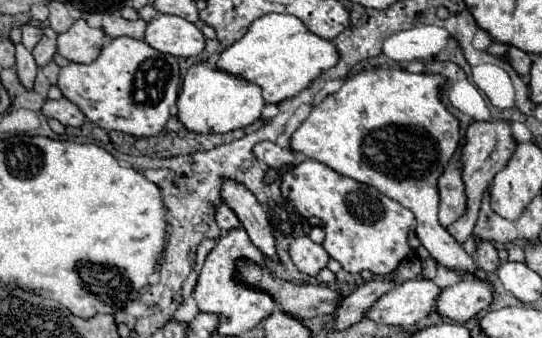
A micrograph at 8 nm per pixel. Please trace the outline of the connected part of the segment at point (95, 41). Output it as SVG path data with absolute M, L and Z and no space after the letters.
M84 18L76 20L70 30L58 34L58 54L70 62L90 64L100 54L106 40L102 28L90 28Z

